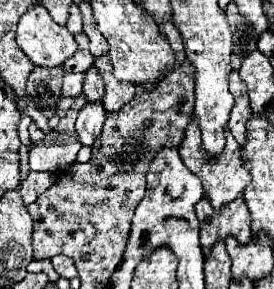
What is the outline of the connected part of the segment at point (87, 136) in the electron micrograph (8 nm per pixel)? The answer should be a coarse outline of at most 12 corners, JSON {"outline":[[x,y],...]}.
{"outline":[[86,103],[76,119],[78,141],[92,147],[106,121],[102,103]]}

